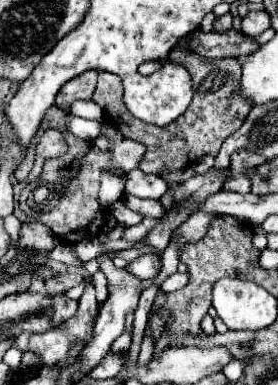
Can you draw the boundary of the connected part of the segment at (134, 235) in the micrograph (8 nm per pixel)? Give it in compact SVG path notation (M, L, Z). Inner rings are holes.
M147 218L147 220L143 220L141 224L137 224L137 226L131 226L131 228L125 228L125 232L123 232L123 238L125 240L129 240L129 242L139 242L139 240L143 240L145 238L145 234L157 224L159 220L151 220L151 218Z

